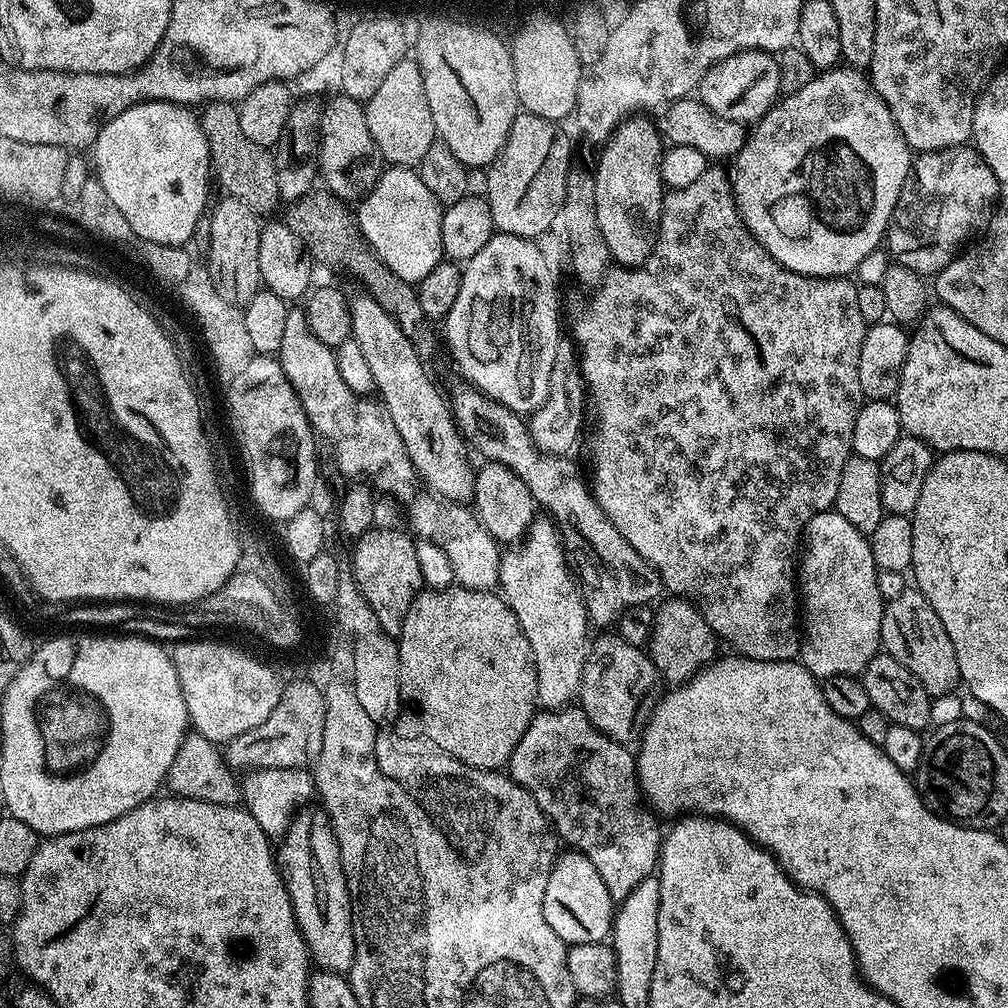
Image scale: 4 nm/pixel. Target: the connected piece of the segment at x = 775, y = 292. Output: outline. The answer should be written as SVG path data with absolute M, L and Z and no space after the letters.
M710 166L706 174L702 174L690 186L673 188L665 191L664 205L660 211L660 231L656 238L656 247L652 249L650 258L639 268L626 268L616 266L609 271L600 287L593 293L593 300L588 308L588 313L576 324L574 339L578 345L580 358L580 371L584 383L590 389L590 394L596 398L596 406L600 414L600 430L596 440L596 484L594 480L594 495L602 506L602 510L614 522L616 529L642 554L642 558L649 566L656 569L660 576L661 585L668 588L673 597L683 598L699 608L706 622L715 630L717 637L729 644L729 649L735 650L741 656L749 656L755 660L796 660L800 655L802 643L802 628L798 623L798 549L802 544L810 518L814 514L829 511L835 505L838 498L838 482L842 478L842 470L846 466L848 457L853 455L852 439L854 438L854 422L860 413L861 404L865 403L864 391L860 389L858 382L858 358L862 354L862 342L866 325L858 310L857 285L848 278L835 276L803 276L797 272L791 272L789 268L783 268L781 264L750 234L750 230L744 225L740 217L740 211L736 209L736 200L732 197L730 176L716 166Z

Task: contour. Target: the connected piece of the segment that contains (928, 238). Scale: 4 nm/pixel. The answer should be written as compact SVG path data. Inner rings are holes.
M975 147L919 153L912 161L911 173L888 223L886 251L889 257L925 278L942 271L965 247L964 239L987 225L1000 191L1002 185L994 170L986 166Z

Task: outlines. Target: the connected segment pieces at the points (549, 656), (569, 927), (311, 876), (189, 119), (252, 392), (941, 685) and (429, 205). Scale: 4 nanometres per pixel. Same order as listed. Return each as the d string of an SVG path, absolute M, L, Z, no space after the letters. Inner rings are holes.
M533 519L528 535L515 550L508 550L500 558L499 591L510 610L522 626L522 634L530 642L536 667L536 698L545 709L559 710L569 703L568 700L580 691L580 679L590 647L590 623L587 607L584 604L581 586L577 577L568 573L568 560L564 557L564 548L560 545L562 536L551 519Z
M575 850L557 855L556 864L550 870L550 882L546 882L546 898L542 902L542 914L550 922L550 930L564 940L565 945L599 944L609 939L612 931L614 901L602 874L594 870L594 862Z
M301 815L289 829L282 842L282 875L294 906L294 918L308 944L308 954L315 967L344 974L354 962L352 899L348 896L336 835L332 833L327 815L319 815L313 820Z
M166 100L135 104L100 131L90 152L95 179L100 181L102 190L106 190L114 206L118 206L120 213L126 217L126 222L130 222L130 230L141 238L166 246L187 245L198 217L209 207L208 179L213 179L213 166L200 121L188 112L191 111L187 107L170 104Z
M256 354L253 362L241 372L240 379L226 387L228 394L228 420L232 423L232 432L240 443L240 452L244 455L244 464L248 467L246 476L253 480L250 498L271 513L274 522L287 522L298 514L298 510L309 507L312 491L316 488L316 444L317 437L308 424L306 414L282 370L279 359Z
M905 587L898 598L885 603L880 642L883 651L898 658L898 662L902 662L902 666L906 666L906 670L910 670L910 674L914 674L918 682L926 686L929 696L935 698L957 691L961 679L954 642L950 642L950 634L946 634L942 618L934 614L934 606L930 606L930 602L926 602L924 595L915 587Z
M385 167L378 182L355 208L355 225L373 256L408 284L418 285L445 259L442 246L444 208L438 198L430 194L416 168Z

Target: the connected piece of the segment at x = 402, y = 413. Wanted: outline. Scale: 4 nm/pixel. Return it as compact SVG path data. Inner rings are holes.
M359 290L359 292L349 295L347 299L352 323L351 339L358 342L358 347L361 348L371 372L374 373L375 391L378 393L384 409L390 414L398 434L402 434L402 442L406 446L408 457L416 467L417 475L422 480L424 478L425 482L432 487L429 489L435 495L443 496L445 500L471 501L474 468L468 465L468 460L464 457L466 441L460 435L460 429L456 426L447 401L440 398L439 392L428 378L428 372L424 369L425 361L416 352L410 338L406 338L406 334L402 334L398 322L394 322L394 318L390 318L390 314L386 314L386 310L382 310L382 306L366 291Z

